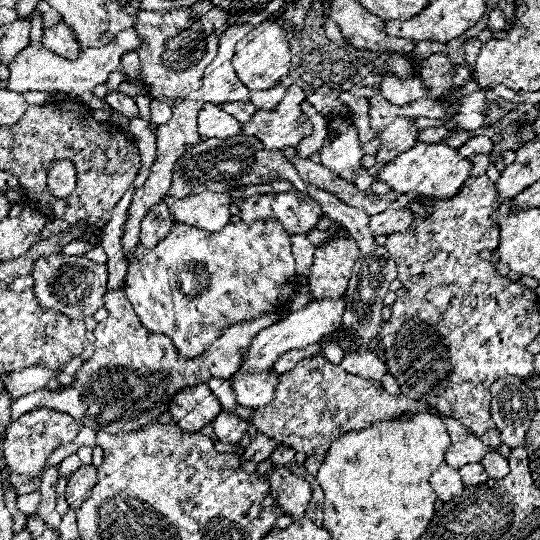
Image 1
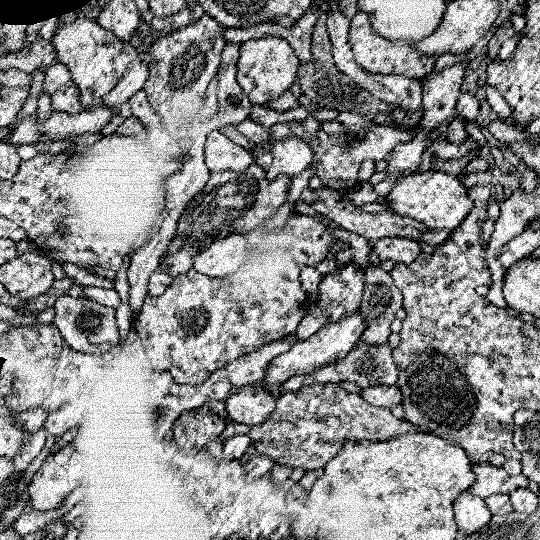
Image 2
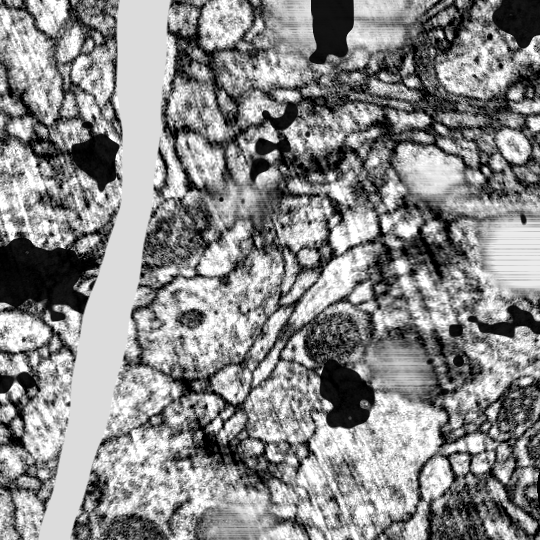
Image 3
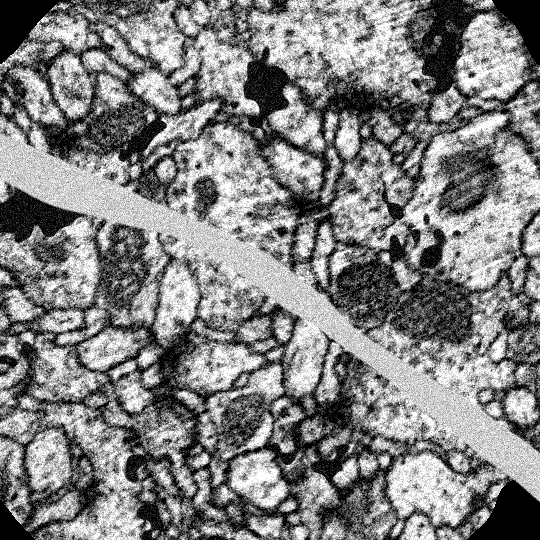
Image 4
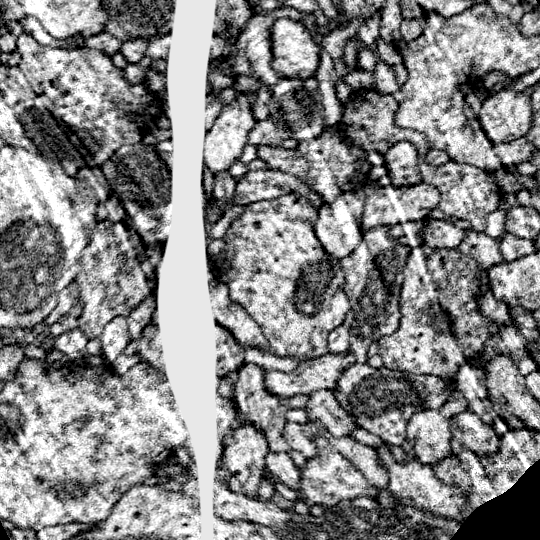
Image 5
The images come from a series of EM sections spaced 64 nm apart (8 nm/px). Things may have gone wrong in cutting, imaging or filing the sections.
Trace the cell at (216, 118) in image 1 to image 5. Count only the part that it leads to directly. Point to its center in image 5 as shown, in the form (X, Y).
(386, 205)

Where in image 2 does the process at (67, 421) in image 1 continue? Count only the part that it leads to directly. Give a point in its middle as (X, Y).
(65, 471)

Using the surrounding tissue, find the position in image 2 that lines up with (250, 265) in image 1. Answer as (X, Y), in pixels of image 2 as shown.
(257, 300)

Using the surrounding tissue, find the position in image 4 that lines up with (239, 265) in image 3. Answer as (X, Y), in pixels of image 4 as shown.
(194, 292)

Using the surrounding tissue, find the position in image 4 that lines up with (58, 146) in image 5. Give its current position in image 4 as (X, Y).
(441, 306)

